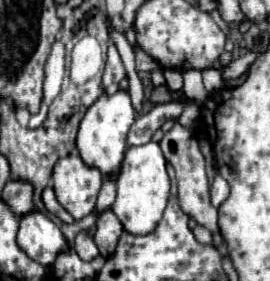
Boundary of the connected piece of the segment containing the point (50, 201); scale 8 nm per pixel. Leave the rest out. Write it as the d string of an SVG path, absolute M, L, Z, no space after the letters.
M46 187L44 191L42 191L42 203L44 203L44 207L50 211L50 213L54 213L56 217L60 217L64 223L72 223L74 219L72 219L72 215L56 201L56 197L54 197L54 191L50 189L50 187Z

